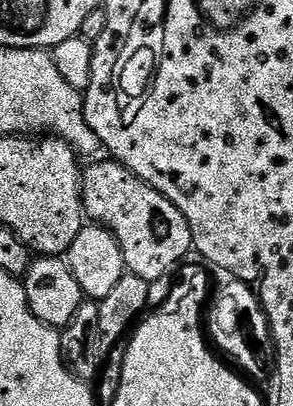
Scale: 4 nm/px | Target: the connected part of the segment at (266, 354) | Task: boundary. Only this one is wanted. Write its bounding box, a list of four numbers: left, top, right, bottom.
[208,280,275,379]

